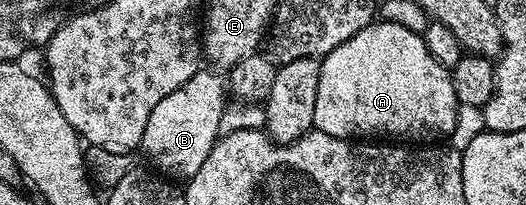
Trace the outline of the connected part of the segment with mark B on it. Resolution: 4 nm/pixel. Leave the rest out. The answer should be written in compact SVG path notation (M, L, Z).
M200 69L193 77L189 78L180 88L173 90L168 96L160 101L148 117L147 128L144 129L141 150L145 152L150 164L159 174L168 176L172 179L182 178L182 181L189 180L200 171L218 141L221 131L219 129L220 121L226 108L225 99L228 99L228 81L227 78L217 70Z

